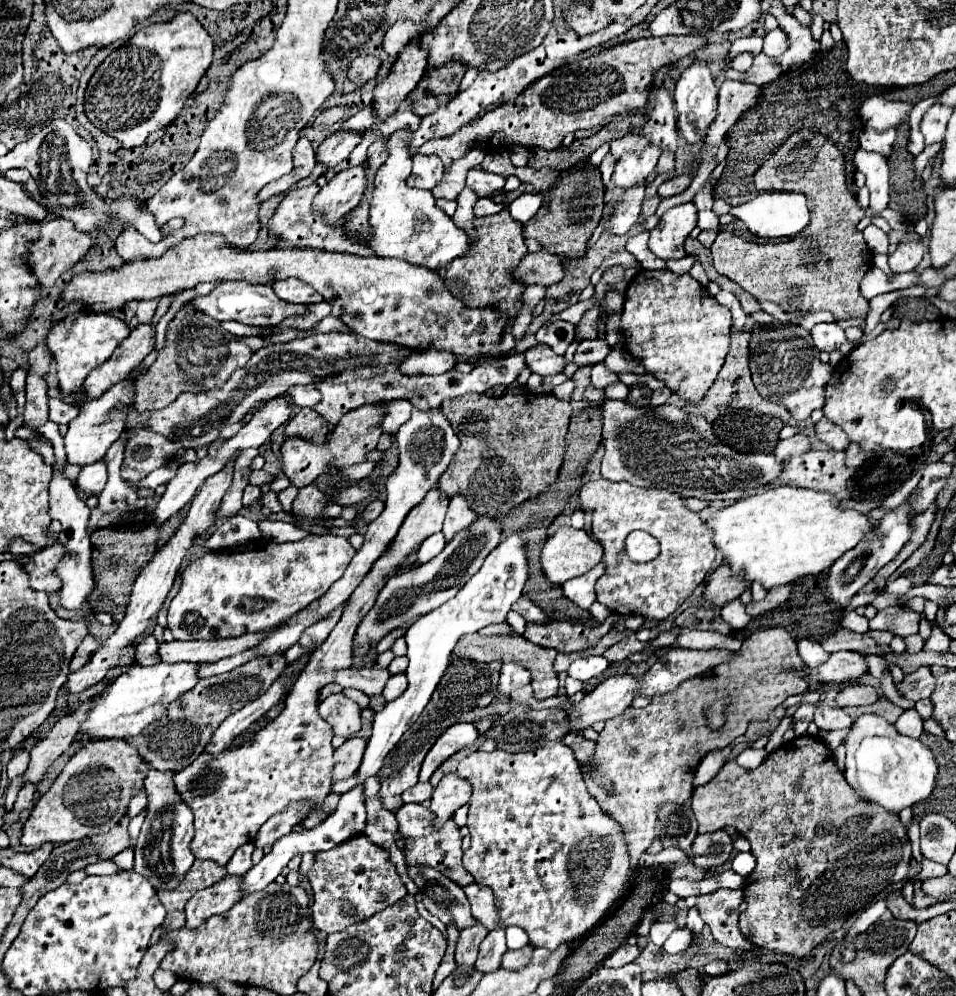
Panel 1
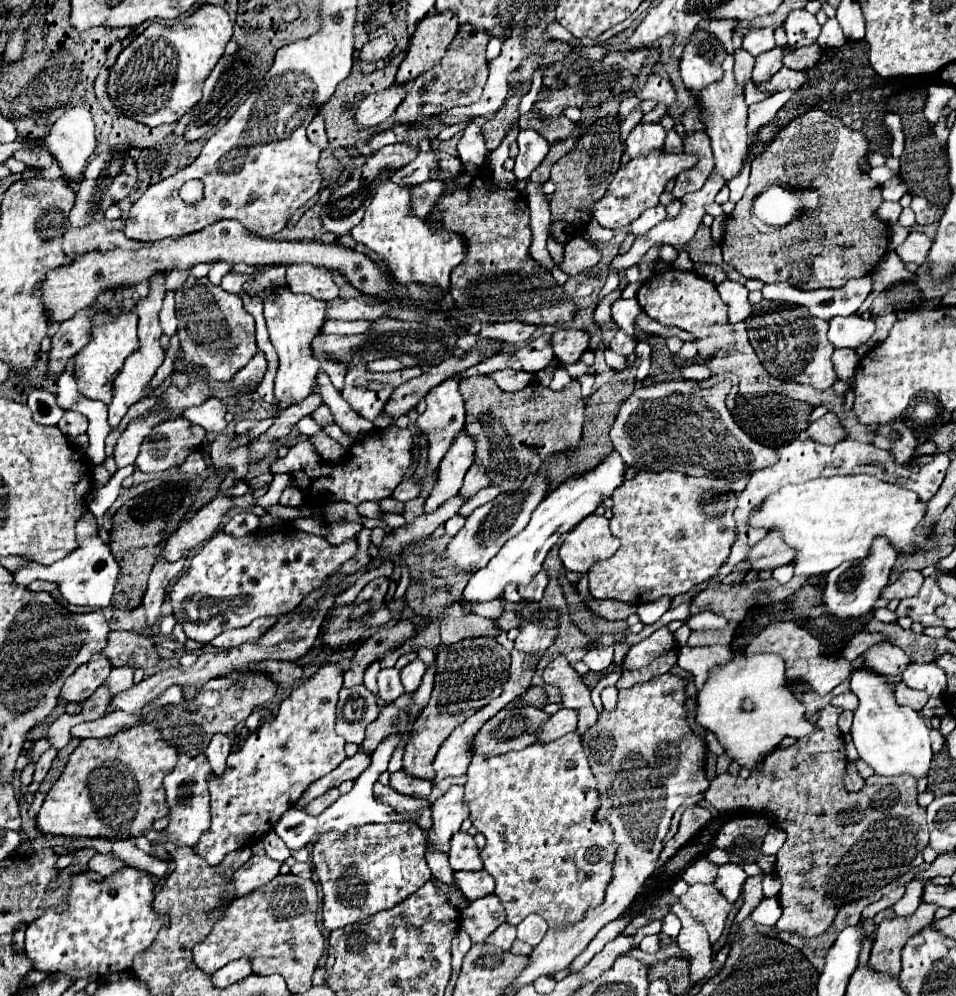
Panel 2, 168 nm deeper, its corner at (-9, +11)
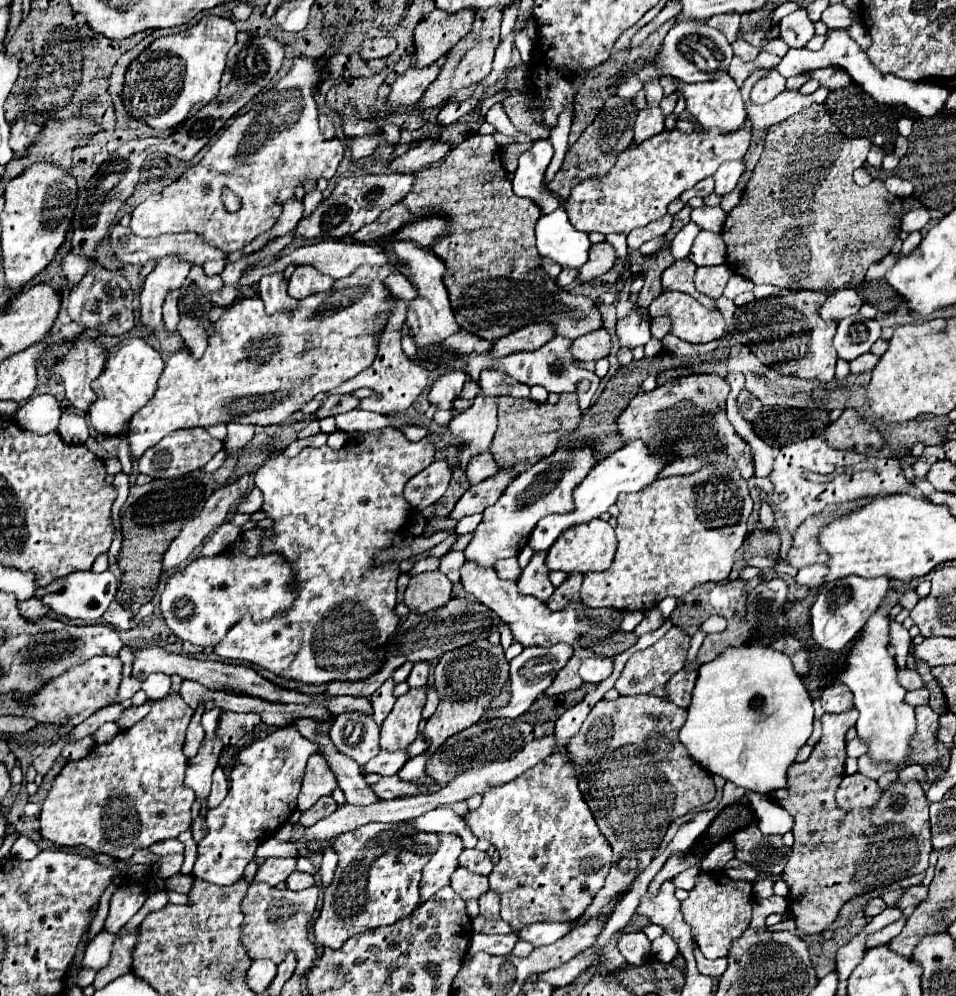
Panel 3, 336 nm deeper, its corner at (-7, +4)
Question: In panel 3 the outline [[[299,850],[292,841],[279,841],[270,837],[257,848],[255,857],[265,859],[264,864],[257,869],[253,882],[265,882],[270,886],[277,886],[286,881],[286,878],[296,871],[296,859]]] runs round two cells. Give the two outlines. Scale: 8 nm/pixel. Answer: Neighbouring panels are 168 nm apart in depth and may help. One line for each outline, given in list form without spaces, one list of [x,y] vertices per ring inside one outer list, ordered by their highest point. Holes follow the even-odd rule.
[[[270,837],[263,843],[260,843],[257,848],[255,857],[261,857],[262,859],[268,859],[270,857],[299,857],[299,850],[292,841],[279,841],[276,837]]]
[[[270,857],[257,869],[253,882],[265,882],[270,886],[277,886],[296,871],[297,857]]]

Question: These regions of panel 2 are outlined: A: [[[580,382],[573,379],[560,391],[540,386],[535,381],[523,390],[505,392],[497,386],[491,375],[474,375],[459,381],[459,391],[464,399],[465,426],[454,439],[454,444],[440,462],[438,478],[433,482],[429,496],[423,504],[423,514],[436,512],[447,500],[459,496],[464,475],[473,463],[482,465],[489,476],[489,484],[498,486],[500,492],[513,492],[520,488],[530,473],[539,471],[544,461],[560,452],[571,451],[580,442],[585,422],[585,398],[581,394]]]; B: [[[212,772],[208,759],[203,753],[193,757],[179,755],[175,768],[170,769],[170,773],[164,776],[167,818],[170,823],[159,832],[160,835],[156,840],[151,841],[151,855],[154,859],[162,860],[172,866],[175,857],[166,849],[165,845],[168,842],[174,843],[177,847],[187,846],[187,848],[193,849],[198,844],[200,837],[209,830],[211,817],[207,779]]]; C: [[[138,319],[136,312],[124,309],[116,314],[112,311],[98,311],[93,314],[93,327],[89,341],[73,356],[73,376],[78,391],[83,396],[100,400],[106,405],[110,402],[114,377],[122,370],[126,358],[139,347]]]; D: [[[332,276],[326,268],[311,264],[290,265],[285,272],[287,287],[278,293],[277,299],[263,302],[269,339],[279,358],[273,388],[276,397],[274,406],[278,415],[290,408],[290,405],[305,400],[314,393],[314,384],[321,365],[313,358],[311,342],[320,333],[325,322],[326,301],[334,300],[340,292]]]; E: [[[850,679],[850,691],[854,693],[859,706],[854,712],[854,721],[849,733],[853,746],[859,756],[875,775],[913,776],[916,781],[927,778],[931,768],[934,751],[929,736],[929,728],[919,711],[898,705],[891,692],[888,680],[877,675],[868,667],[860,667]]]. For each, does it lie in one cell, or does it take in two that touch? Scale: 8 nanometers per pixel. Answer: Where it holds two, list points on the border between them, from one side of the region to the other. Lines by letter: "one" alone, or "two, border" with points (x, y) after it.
A: two, border (463, 432), (465, 431), (474, 441), (472, 455), (474, 462)
B: one
C: one
D: two, border (286, 287), (295, 293), (312, 295), (317, 299), (325, 301)
E: one

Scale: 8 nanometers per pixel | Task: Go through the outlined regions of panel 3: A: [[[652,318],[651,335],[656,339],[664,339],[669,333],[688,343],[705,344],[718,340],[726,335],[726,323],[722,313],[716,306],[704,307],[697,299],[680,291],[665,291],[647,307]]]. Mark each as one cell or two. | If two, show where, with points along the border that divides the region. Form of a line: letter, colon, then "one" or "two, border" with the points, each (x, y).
A: two, border (652, 318), (665, 314), (671, 321), (671, 332)

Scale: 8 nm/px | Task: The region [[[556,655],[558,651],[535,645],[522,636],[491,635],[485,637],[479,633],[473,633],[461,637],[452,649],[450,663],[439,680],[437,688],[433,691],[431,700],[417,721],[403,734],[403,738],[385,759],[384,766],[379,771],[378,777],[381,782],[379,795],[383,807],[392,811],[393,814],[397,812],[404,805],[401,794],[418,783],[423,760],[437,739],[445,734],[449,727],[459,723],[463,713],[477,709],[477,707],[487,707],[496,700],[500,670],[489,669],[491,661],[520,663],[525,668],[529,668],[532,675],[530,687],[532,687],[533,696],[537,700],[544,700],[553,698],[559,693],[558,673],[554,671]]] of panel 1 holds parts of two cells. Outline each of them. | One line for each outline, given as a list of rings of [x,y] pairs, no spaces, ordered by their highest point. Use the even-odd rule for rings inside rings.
[[[479,633],[465,635],[455,644],[454,649],[452,649],[452,655],[488,664],[490,664],[491,661],[520,663],[524,665],[525,668],[529,668],[529,672],[532,675],[530,687],[532,687],[535,699],[550,699],[557,696],[559,693],[560,684],[557,678],[558,673],[554,671],[555,658],[556,655],[558,655],[558,651],[535,645],[522,636],[509,637],[508,635],[491,635],[485,637],[481,636]]]
[[[456,655],[450,656],[450,663],[433,691],[431,700],[417,721],[403,734],[403,738],[385,759],[384,766],[379,771],[378,777],[381,782],[379,795],[385,809],[394,814],[404,805],[401,794],[418,783],[423,760],[437,739],[445,734],[449,727],[459,723],[463,713],[491,705],[496,700],[499,682],[500,670],[489,669],[488,663]]]

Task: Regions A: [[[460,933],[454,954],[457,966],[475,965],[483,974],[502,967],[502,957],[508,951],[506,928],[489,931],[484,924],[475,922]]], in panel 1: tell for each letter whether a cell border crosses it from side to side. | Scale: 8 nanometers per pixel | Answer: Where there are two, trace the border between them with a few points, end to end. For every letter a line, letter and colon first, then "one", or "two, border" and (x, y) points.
A: two, border (490, 932), (478, 946), (474, 964)

